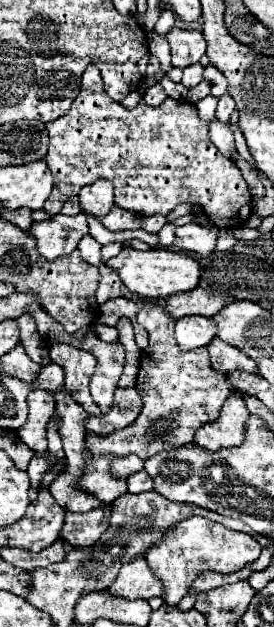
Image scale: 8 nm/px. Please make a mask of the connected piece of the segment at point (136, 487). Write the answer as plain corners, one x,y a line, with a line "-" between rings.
146,470
134,472
128,476
128,492
132,494
140,494
140,492
150,492
152,490
152,482
150,476
146,474

